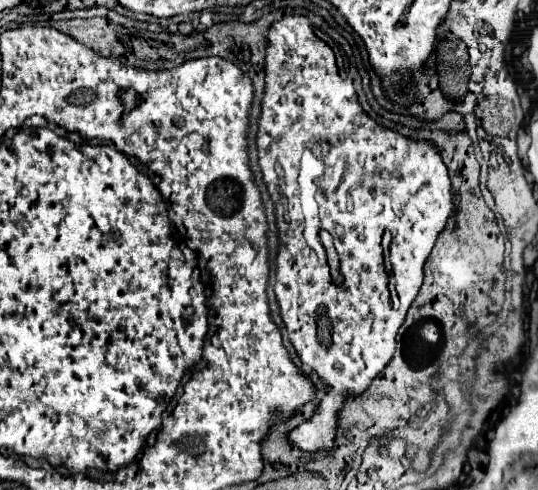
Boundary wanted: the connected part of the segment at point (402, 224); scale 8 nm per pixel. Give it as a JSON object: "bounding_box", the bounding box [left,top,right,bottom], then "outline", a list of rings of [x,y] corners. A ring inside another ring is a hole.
{"bounding_box":[256,16,454,452],"outline":[[[288,16],[288,18],[284,18],[284,20],[276,22],[276,24],[270,28],[268,42],[270,42],[270,44],[268,44],[268,56],[266,56],[266,94],[264,94],[264,100],[262,100],[262,116],[260,116],[260,122],[258,122],[258,124],[260,124],[260,130],[258,130],[256,142],[258,142],[260,168],[262,168],[262,174],[264,174],[264,182],[266,182],[268,190],[270,190],[270,196],[272,196],[274,202],[276,202],[276,188],[278,188],[278,190],[280,190],[280,200],[282,200],[282,202],[278,202],[280,206],[276,206],[276,218],[278,218],[278,228],[280,228],[280,246],[282,246],[282,250],[278,252],[278,258],[276,258],[276,286],[274,286],[274,292],[276,292],[276,300],[278,300],[278,306],[280,306],[280,316],[282,316],[286,328],[288,328],[288,338],[290,338],[290,342],[294,344],[298,356],[302,358],[304,364],[308,364],[312,370],[316,370],[318,376],[320,376],[326,384],[332,386],[332,392],[322,400],[322,404],[318,406],[316,414],[314,414],[314,418],[312,418],[310,422],[304,422],[302,426],[298,426],[298,428],[296,428],[294,432],[290,432],[290,436],[288,436],[290,444],[300,446],[302,450],[314,452],[314,450],[320,450],[320,448],[332,448],[332,444],[334,444],[334,430],[336,430],[336,412],[340,410],[340,406],[342,406],[342,402],[344,402],[344,398],[346,398],[346,392],[348,392],[348,394],[354,394],[354,396],[360,394],[360,392],[364,392],[364,390],[368,388],[368,384],[372,382],[372,378],[376,378],[378,372],[380,372],[380,370],[388,364],[388,360],[392,358],[392,354],[394,354],[396,350],[396,332],[398,332],[398,328],[402,326],[404,316],[406,316],[406,310],[410,308],[412,300],[416,298],[416,294],[418,294],[418,290],[420,290],[420,286],[422,286],[422,266],[424,266],[430,250],[434,248],[436,236],[442,232],[446,220],[454,214],[454,206],[452,206],[452,200],[450,200],[448,168],[444,166],[438,150],[436,150],[434,146],[426,144],[426,142],[412,142],[412,140],[408,140],[408,138],[404,138],[404,136],[400,136],[400,134],[396,134],[396,132],[392,132],[392,130],[386,130],[386,128],[378,126],[372,118],[368,118],[368,116],[360,110],[360,104],[358,104],[358,100],[356,100],[356,92],[354,92],[352,84],[346,82],[346,80],[342,80],[342,78],[338,76],[336,58],[334,58],[332,48],[330,48],[328,44],[324,44],[324,42],[314,34],[314,26],[310,24],[310,20],[308,20],[306,16]],[[324,142],[330,142],[328,154],[324,154],[324,148],[322,148]],[[306,148],[308,148],[316,158],[324,158],[324,174],[316,180],[316,184],[318,184],[316,202],[318,202],[318,208],[320,208],[322,228],[328,230],[328,232],[334,236],[334,248],[336,248],[336,252],[338,252],[338,256],[340,256],[340,274],[342,274],[343,278],[340,284],[336,284],[336,282],[332,280],[330,266],[320,264],[316,252],[314,252],[312,248],[308,248],[308,244],[304,242],[304,238],[302,238],[304,214],[298,214],[298,210],[294,210],[294,206],[290,206],[290,202],[286,202],[286,198],[290,198],[290,190],[294,190],[294,182],[296,182],[294,170],[300,170],[300,157]],[[286,210],[288,210],[288,216],[290,216],[288,222],[286,222],[286,218],[284,218],[284,212],[286,212]],[[384,230],[390,230],[392,236],[402,236],[402,266],[400,266],[400,262],[398,262],[398,278],[394,278],[394,282],[396,282],[396,292],[398,292],[398,296],[400,296],[400,308],[398,308],[398,310],[392,308],[392,300],[390,300],[390,292],[388,292],[388,274],[384,270],[381,244]]]}

